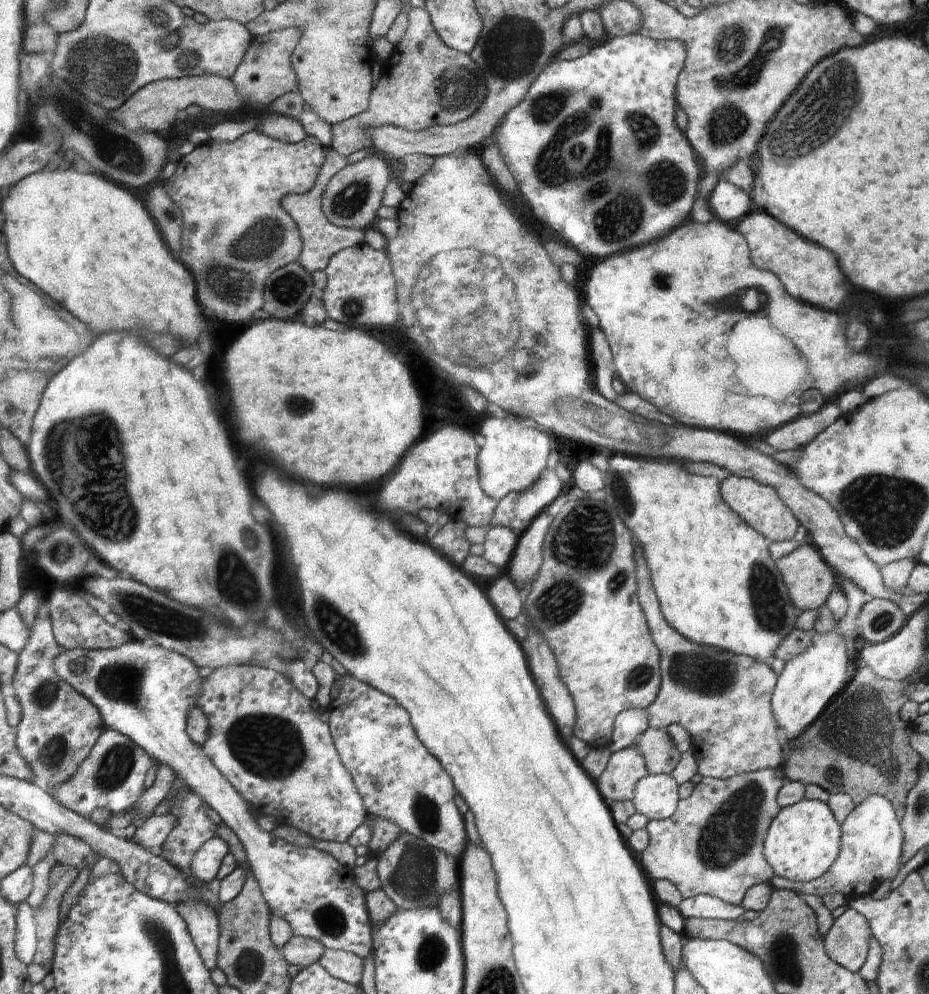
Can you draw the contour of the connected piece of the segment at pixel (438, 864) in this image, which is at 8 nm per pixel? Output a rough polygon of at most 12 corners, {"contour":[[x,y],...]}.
{"contour":[[406,831],[377,857],[400,911],[438,908],[455,860]]}

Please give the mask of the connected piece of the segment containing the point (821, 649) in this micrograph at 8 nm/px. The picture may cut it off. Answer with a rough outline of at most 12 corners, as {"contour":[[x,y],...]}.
{"contour":[[839,624],[786,661],[773,692],[788,740],[808,730],[855,675]]}

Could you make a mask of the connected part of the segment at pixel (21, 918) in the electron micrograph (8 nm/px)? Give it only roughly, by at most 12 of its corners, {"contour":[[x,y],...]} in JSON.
{"contour":[[17,905],[16,950],[27,965],[35,962],[39,930],[34,907]]}

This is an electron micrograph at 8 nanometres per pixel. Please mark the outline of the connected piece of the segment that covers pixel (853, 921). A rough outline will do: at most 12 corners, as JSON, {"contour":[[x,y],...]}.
{"contour":[[847,906],[826,933],[826,952],[857,973],[872,929]]}

